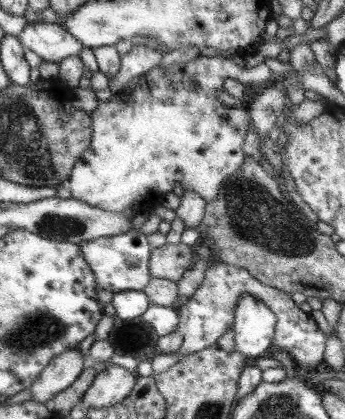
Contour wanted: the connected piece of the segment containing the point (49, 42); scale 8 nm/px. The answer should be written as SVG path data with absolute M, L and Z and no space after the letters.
M57 22L27 23L18 39L43 61L57 64L66 57L80 57L84 48L78 39L72 38L72 35L64 30L64 26Z

